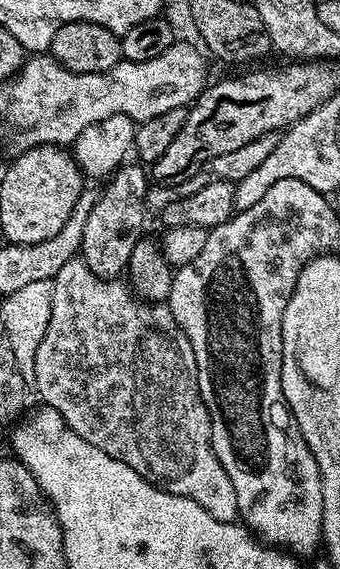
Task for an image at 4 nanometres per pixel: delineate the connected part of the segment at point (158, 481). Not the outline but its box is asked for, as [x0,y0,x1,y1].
[32,257,238,522]

